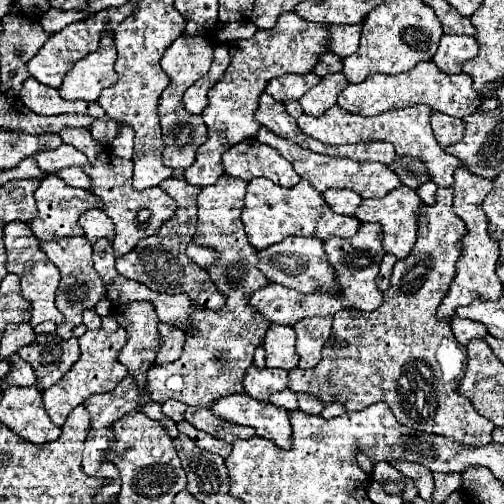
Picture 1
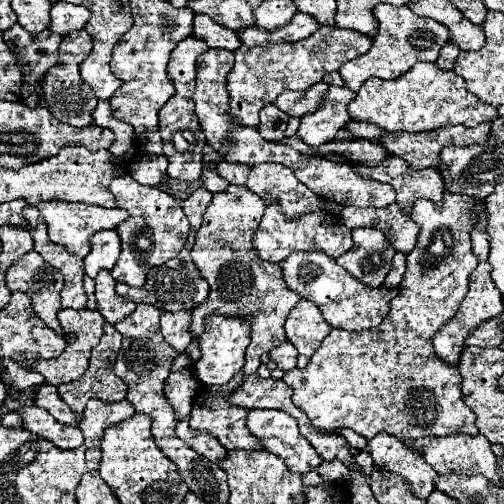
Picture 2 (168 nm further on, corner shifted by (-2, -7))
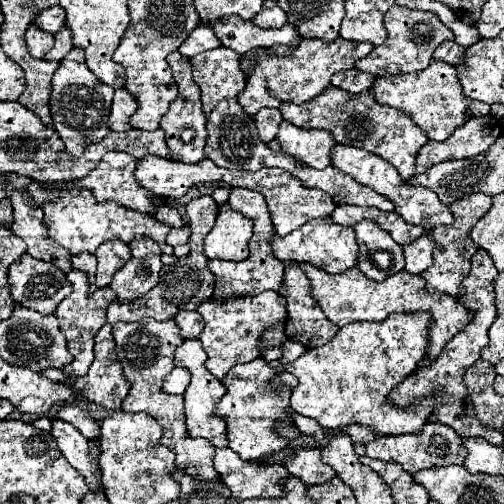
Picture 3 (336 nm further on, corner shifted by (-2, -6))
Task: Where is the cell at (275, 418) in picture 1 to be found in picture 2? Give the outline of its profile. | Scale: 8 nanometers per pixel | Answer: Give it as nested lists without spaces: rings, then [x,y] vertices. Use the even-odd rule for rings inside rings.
[[[248,410],[246,414],[246,426],[248,430],[262,442],[262,446],[266,450],[270,450],[272,454],[280,456],[286,466],[292,470],[292,472],[310,472],[312,468],[320,466],[322,458],[318,456],[318,452],[314,452],[314,448],[300,436],[298,432],[298,424],[292,416],[288,416],[286,412],[278,412],[278,410]]]

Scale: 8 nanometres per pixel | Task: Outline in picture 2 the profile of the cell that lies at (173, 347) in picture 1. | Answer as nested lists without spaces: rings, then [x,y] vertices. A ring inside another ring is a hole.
[[[188,310],[182,312],[164,312],[160,318],[160,332],[164,336],[164,340],[176,350],[176,352],[184,352],[188,348],[188,344],[192,342],[190,336],[190,322],[192,316]]]

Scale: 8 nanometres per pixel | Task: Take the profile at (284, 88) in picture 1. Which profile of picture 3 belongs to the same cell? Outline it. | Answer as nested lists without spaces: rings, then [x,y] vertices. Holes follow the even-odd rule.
[[[328,87],[322,95],[310,99],[308,103],[302,105],[282,103],[280,113],[286,121],[290,121],[300,129],[330,131],[334,141],[340,145],[360,147],[388,159],[398,169],[402,179],[410,179],[416,173],[414,167],[416,167],[418,149],[428,141],[428,137],[418,129],[418,125],[412,123],[410,115],[402,115],[400,111],[394,111],[392,107],[378,103],[368,91],[350,95],[338,87]]]

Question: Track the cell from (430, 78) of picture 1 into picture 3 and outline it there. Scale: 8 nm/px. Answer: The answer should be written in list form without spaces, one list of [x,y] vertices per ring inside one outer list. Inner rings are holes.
[[[432,61],[424,71],[408,73],[408,75],[386,75],[378,77],[370,89],[370,93],[384,105],[390,105],[398,111],[404,111],[412,117],[412,121],[428,135],[432,141],[446,141],[456,127],[470,121],[472,117],[484,117],[490,113],[490,105],[468,99],[462,93],[462,85],[458,79],[458,71],[454,65],[444,61]]]

